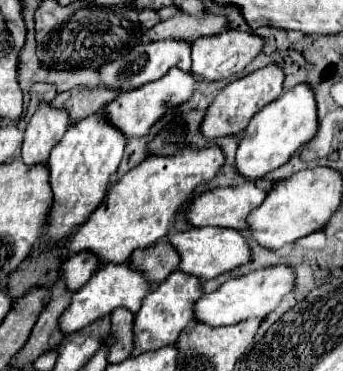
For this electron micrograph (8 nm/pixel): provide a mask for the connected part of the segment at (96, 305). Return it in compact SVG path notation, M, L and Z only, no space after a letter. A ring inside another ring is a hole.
M106 264L92 274L92 278L86 282L84 288L80 288L78 292L72 294L70 306L66 308L64 316L60 316L60 320L58 320L58 328L64 336L78 332L120 306L128 308L132 314L136 314L142 304L142 298L148 292L150 292L150 284L138 270L132 270L128 264Z

